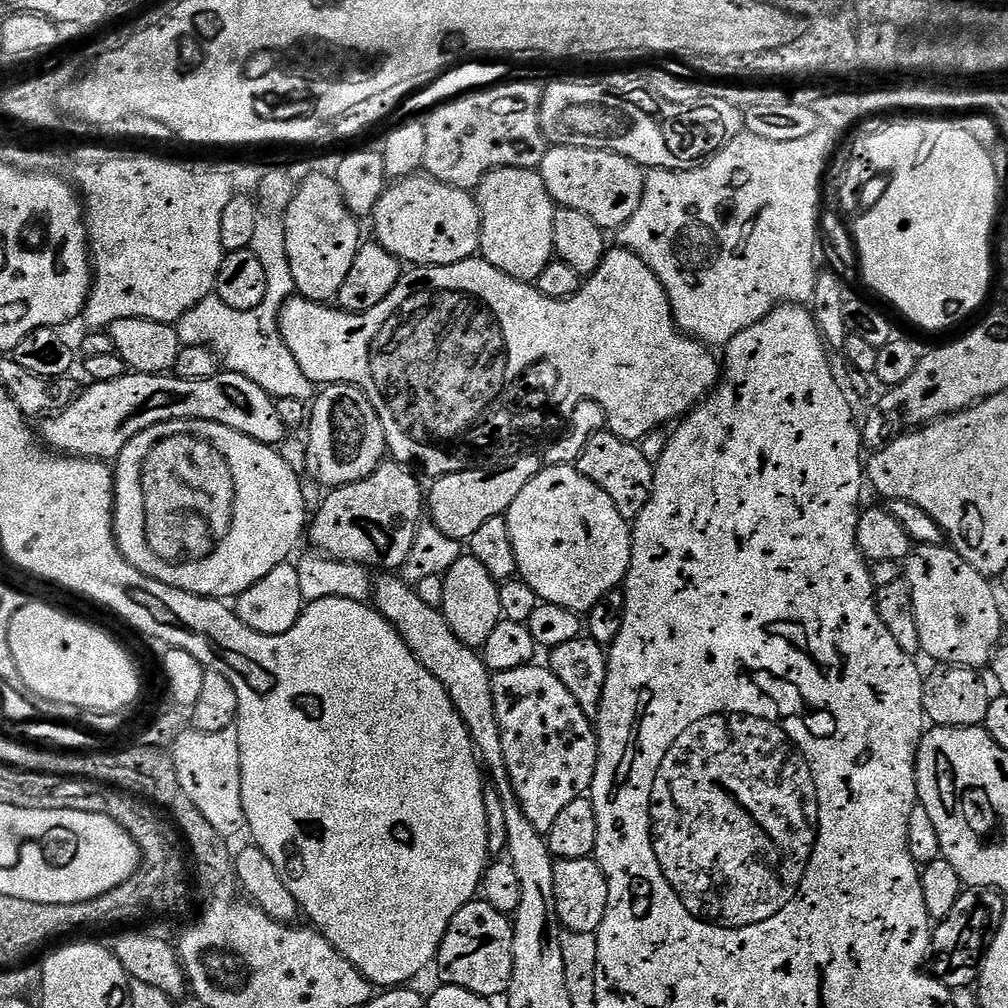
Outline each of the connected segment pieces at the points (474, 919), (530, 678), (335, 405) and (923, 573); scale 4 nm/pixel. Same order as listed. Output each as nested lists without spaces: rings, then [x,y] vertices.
[[[477,898],[466,903],[453,921],[450,932],[439,944],[436,973],[441,985],[454,985],[479,996],[503,997],[510,986],[513,970],[513,923],[505,914]]]
[[[530,663],[518,670],[497,672],[492,689],[514,794],[534,830],[547,834],[561,810],[591,789],[598,750],[593,721],[574,702],[574,694],[558,682],[551,668],[536,667]]]
[[[330,384],[321,392],[324,393],[315,397],[306,421],[308,468],[318,483],[331,490],[366,478],[385,459],[386,445],[382,422],[356,385]]]
[[[921,544],[913,547],[912,553],[902,564],[903,579],[908,581],[914,594],[914,618],[918,622],[920,647],[923,655],[941,665],[961,664],[964,668],[983,669],[991,661],[997,648],[1001,647],[1000,635],[1004,632],[1004,616],[996,601],[993,581],[983,576],[966,558],[959,556],[955,548],[944,544]]]

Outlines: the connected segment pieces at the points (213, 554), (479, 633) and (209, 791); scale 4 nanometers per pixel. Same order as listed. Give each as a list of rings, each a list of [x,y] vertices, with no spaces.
[[[171,420],[158,426],[150,426],[150,430],[142,430],[142,434],[121,450],[114,461],[114,531],[116,544],[120,553],[142,574],[154,578],[163,584],[186,590],[195,596],[209,596],[211,600],[231,601],[241,596],[254,582],[266,578],[270,570],[285,563],[288,556],[303,541],[306,529],[310,524],[310,508],[304,501],[304,488],[296,477],[296,472],[279,456],[277,449],[271,444],[263,444],[246,434],[238,434],[238,430],[230,430],[230,426],[222,426],[218,422],[205,420]]]
[[[461,554],[458,562],[450,566],[450,570],[443,575],[445,584],[445,600],[442,607],[446,622],[454,634],[466,646],[483,649],[486,638],[490,638],[494,626],[502,619],[498,606],[500,584],[486,571],[486,566],[478,562],[471,554]]]
[[[235,727],[206,734],[184,731],[170,747],[174,770],[182,790],[210,821],[210,826],[225,838],[233,838],[246,828],[246,810],[242,806],[242,746],[238,746]]]

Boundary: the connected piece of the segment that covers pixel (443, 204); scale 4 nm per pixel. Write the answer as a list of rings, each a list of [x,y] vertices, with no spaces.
[[[427,174],[408,176],[405,180],[389,183],[382,198],[378,198],[378,206],[372,211],[370,223],[376,231],[375,243],[381,244],[408,266],[450,266],[454,262],[473,259],[480,250],[480,207],[476,205],[475,195],[463,188],[446,186]]]

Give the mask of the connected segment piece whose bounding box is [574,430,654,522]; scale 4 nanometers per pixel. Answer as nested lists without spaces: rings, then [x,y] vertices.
[[[610,431],[594,434],[590,442],[580,452],[574,467],[579,470],[594,486],[598,486],[618,506],[618,514],[629,522],[635,521],[638,514],[650,502],[650,494],[654,486],[654,465],[642,454],[639,443],[618,438]]]

